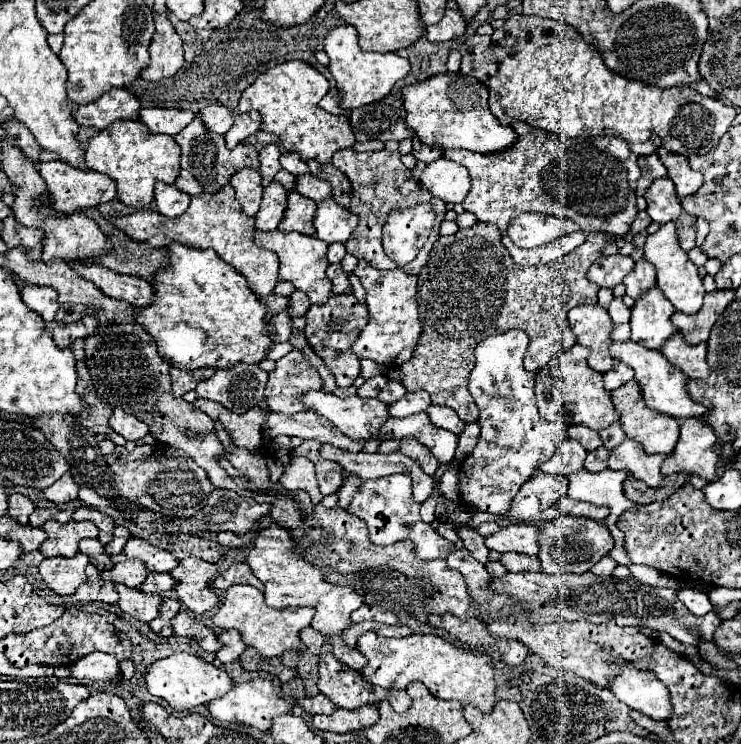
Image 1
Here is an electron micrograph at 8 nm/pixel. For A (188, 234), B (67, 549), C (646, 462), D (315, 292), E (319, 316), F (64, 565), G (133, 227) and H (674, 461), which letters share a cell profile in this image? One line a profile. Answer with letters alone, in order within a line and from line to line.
A G
B
C
D
E
F
H

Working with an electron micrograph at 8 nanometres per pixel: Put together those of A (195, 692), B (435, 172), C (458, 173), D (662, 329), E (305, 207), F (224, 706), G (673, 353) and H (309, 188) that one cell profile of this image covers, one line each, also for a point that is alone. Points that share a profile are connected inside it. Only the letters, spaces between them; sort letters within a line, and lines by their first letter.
A
B C
D
E
F
G
H

